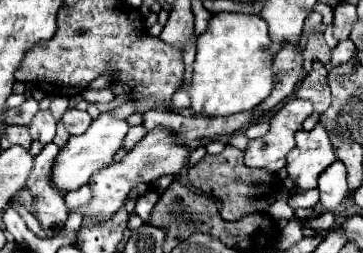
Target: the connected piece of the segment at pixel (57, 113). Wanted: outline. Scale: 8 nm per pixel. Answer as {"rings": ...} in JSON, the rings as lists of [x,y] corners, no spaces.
{"rings":[[[55,95],[53,97],[49,110],[57,123],[61,121],[65,111],[68,110],[68,103],[67,96]]]}

